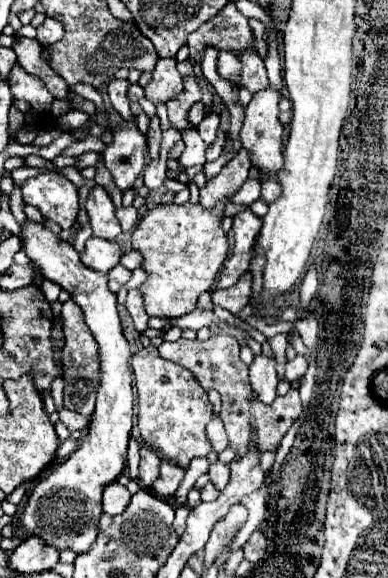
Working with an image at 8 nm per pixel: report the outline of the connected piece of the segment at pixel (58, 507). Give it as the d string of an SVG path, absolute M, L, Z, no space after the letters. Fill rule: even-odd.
M25 222L21 236L23 250L41 270L41 274L57 282L81 306L85 322L101 350L101 384L97 390L97 408L93 412L89 434L81 442L81 448L77 448L65 462L61 462L35 484L21 518L27 536L39 536L45 540L45 544L59 552L69 548L75 554L83 554L87 548L91 548L99 532L97 528L103 514L103 490L107 484L117 482L127 466L127 444L133 426L133 386L129 368L131 352L121 330L115 294L107 288L107 276L83 266L79 252L43 224Z

